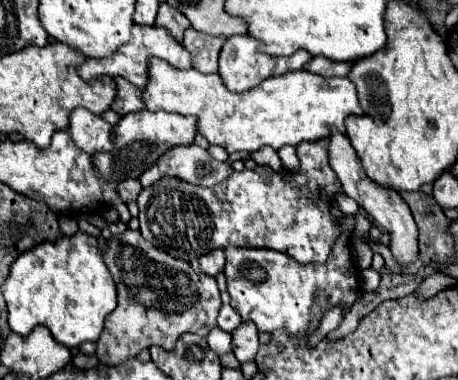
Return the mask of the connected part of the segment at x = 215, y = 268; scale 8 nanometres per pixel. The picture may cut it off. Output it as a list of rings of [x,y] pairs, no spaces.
[[[211,251],[211,253],[201,255],[199,259],[191,261],[191,265],[193,265],[195,271],[201,271],[209,277],[215,277],[225,267],[225,255],[223,255],[223,251]]]

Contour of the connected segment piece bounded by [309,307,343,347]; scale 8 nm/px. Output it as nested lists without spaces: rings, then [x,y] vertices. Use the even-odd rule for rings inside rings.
[[[335,307],[326,312],[321,320],[319,327],[310,335],[309,343],[313,347],[321,340],[323,340],[327,334],[336,329],[343,319],[343,309],[341,307]]]

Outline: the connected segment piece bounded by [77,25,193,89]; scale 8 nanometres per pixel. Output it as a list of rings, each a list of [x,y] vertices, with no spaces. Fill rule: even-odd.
[[[135,25],[131,29],[131,41],[125,43],[123,47],[119,47],[113,55],[105,57],[105,59],[87,59],[79,69],[79,77],[85,79],[85,81],[91,81],[95,77],[101,77],[101,75],[111,75],[111,77],[125,77],[127,81],[131,81],[133,85],[137,85],[139,89],[145,89],[147,81],[149,81],[149,61],[153,57],[159,57],[159,59],[165,59],[169,61],[171,65],[179,67],[179,69],[189,69],[193,67],[193,61],[191,61],[191,51],[185,49],[183,43],[177,43],[177,39],[173,39],[173,35],[169,35],[169,31],[161,29],[161,27],[145,27],[145,25]]]

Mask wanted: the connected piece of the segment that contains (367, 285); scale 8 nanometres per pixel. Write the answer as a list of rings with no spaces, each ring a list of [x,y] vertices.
[[[363,269],[361,271],[361,281],[363,281],[363,291],[367,291],[367,293],[375,293],[377,291],[377,287],[379,287],[379,283],[381,283],[381,275],[375,271],[375,269]]]

